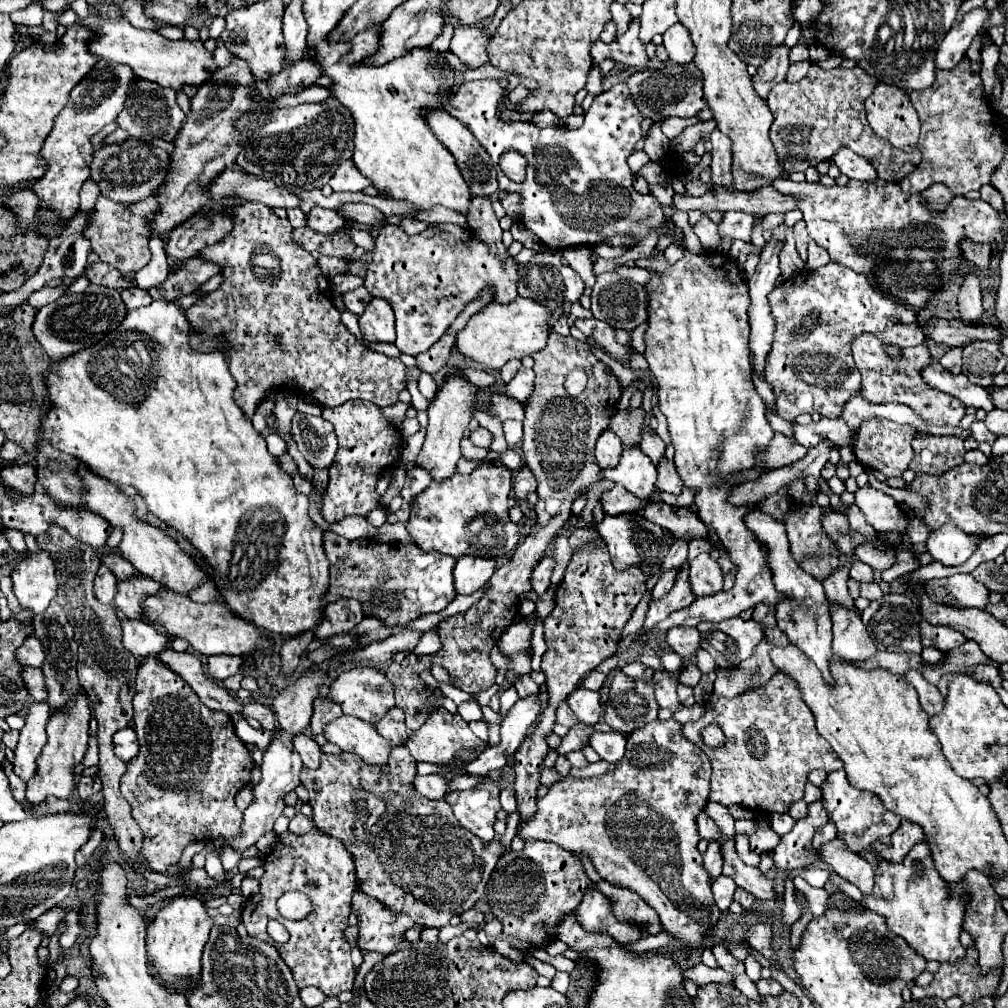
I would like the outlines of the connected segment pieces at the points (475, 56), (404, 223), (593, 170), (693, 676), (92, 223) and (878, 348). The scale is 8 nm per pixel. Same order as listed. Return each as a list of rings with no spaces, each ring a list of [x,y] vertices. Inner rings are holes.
[[[455,28],[455,34],[451,38],[451,52],[457,54],[461,58],[461,62],[475,70],[479,66],[485,64],[487,60],[487,44],[489,44],[491,36],[487,36],[483,32],[483,28]]]
[[[401,218],[399,220],[399,224],[397,224],[405,234],[417,234],[417,232],[421,232],[421,230],[425,230],[427,228],[427,224],[421,224],[421,222],[417,222],[417,220],[413,220],[413,218]]]
[[[473,80],[461,84],[459,90],[451,96],[447,112],[457,116],[471,132],[477,136],[481,146],[489,152],[493,166],[497,170],[499,188],[505,192],[519,192],[521,206],[523,206],[523,226],[531,230],[541,244],[545,244],[553,252],[561,252],[571,246],[597,246],[597,244],[611,244],[615,238],[629,238],[629,246],[637,246],[651,234],[657,238],[677,238],[677,230],[669,226],[669,218],[663,214],[659,200],[653,194],[639,194],[633,188],[633,172],[627,166],[627,156],[633,152],[635,142],[643,136],[641,134],[641,120],[635,102],[629,96],[625,84],[617,84],[611,90],[595,96],[591,108],[585,112],[585,122],[577,130],[569,130],[565,126],[553,128],[539,128],[531,122],[513,122],[503,124],[497,120],[497,102],[503,100],[503,88],[495,80]],[[515,150],[525,156],[527,160],[527,178],[523,182],[513,182],[505,176],[499,168],[499,160],[505,152]]]
[[[696,653],[685,658],[686,667],[678,679],[679,684],[695,687],[699,683],[702,674],[692,663],[693,658],[695,657]]]
[[[151,196],[143,200],[141,204],[133,204],[125,208],[123,204],[117,204],[107,198],[97,200],[97,208],[89,220],[89,228],[85,230],[85,236],[89,236],[93,244],[93,252],[99,254],[99,258],[111,266],[115,266],[121,274],[139,272],[143,266],[147,266],[151,252],[147,248],[149,242],[149,218],[157,210],[157,200]]]
[[[865,334],[865,336],[857,336],[857,340],[853,340],[853,358],[855,364],[861,372],[861,396],[867,398],[869,402],[875,404],[885,404],[885,402],[899,402],[909,406],[913,412],[917,412],[927,424],[937,424],[937,426],[957,426],[961,422],[961,418],[965,416],[965,404],[961,404],[957,398],[943,394],[939,390],[933,390],[931,386],[927,386],[921,378],[921,370],[927,366],[927,362],[931,364],[931,352],[927,348],[927,344],[915,346],[915,348],[905,348],[903,350],[903,358],[899,362],[893,362],[885,356],[883,350],[883,342],[879,342],[873,334]]]

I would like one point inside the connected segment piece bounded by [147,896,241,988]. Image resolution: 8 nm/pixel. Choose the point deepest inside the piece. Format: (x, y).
(178, 932)

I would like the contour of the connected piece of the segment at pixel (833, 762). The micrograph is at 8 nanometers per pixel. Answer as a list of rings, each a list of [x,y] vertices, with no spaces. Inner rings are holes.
[[[777,672],[761,688],[763,690],[747,690],[733,698],[711,694],[705,702],[705,714],[697,722],[683,724],[681,732],[697,746],[703,746],[699,730],[707,724],[719,724],[727,736],[725,748],[709,750],[703,746],[713,770],[709,792],[711,802],[719,802],[723,806],[739,804],[749,810],[769,814],[787,812],[787,806],[793,800],[803,798],[803,788],[811,770],[819,768],[829,774],[841,770],[843,764],[831,744],[817,732],[813,712],[803,702],[795,680],[783,672]],[[765,696],[769,698],[767,704],[763,702]]]

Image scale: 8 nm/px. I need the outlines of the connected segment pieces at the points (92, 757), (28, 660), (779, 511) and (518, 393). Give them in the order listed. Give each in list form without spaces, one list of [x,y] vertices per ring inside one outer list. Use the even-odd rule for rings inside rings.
[[[91,736],[91,738],[89,738],[89,746],[87,746],[87,752],[85,752],[81,764],[83,764],[85,768],[97,766],[97,736]]]
[[[29,636],[29,640],[25,640],[25,644],[17,650],[17,658],[25,666],[41,666],[45,660],[41,640],[37,636]]]
[[[687,252],[685,258],[675,264],[667,264],[663,256],[637,260],[635,264],[661,272],[661,276],[651,278],[645,284],[651,304],[649,328],[645,332],[647,350],[643,356],[659,382],[659,410],[669,424],[671,444],[675,446],[675,466],[685,486],[695,490],[697,516],[721,538],[735,564],[737,582],[731,590],[699,596],[691,606],[671,612],[671,616],[655,624],[651,630],[639,632],[641,640],[647,640],[651,634],[667,632],[673,626],[695,626],[703,620],[721,622],[739,616],[743,610],[755,608],[757,604],[777,608],[777,604],[785,600],[773,584],[765,544],[745,526],[745,516],[753,510],[769,514],[775,522],[785,526],[793,560],[803,562],[807,558],[841,556],[839,548],[821,526],[823,518],[831,514],[833,508],[817,504],[817,492],[807,490],[805,478],[793,480],[755,504],[735,506],[729,502],[733,488],[739,484],[725,482],[727,476],[755,470],[755,456],[765,452],[773,438],[773,430],[765,418],[765,404],[749,376],[749,288],[730,258],[724,260],[720,255],[720,260],[713,260],[715,255],[716,252],[693,256]],[[795,490],[799,490],[799,500],[793,498]]]
[[[521,366],[521,368],[517,370],[517,376],[507,384],[505,392],[507,392],[509,396],[513,396],[515,400],[519,400],[521,404],[525,404],[525,400],[529,398],[531,390],[533,390],[533,378],[535,378],[533,370]]]

